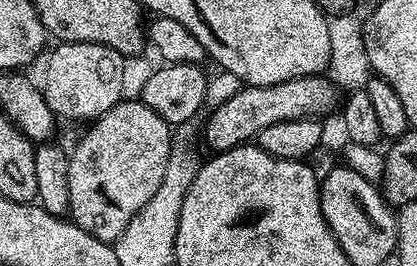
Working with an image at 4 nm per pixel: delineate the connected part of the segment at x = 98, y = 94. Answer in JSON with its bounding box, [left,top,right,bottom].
[44,42,127,122]

